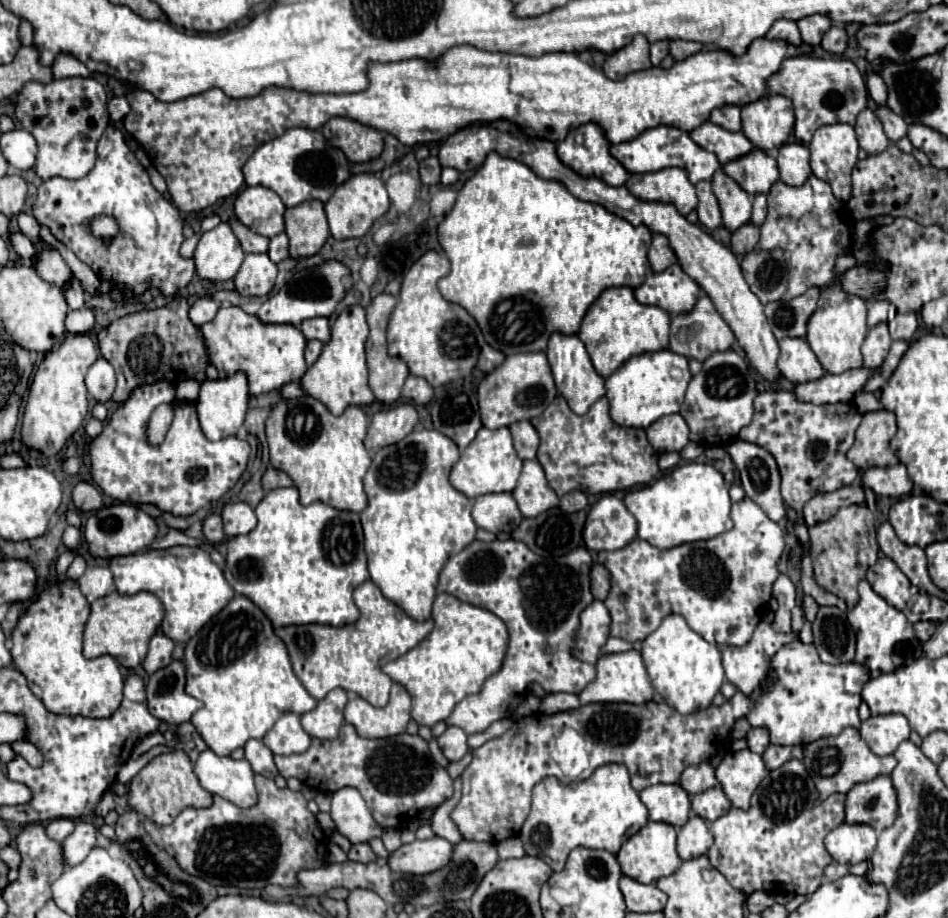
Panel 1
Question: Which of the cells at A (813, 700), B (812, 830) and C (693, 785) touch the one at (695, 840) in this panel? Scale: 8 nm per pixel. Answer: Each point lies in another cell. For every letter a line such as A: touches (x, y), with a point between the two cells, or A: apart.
A: apart
B: touches (713, 837)
C: apart

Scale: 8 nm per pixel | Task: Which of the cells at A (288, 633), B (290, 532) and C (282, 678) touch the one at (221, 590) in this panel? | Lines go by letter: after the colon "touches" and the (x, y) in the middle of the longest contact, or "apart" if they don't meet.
A: apart
B: touches (227, 581)
C: touches (210, 620)

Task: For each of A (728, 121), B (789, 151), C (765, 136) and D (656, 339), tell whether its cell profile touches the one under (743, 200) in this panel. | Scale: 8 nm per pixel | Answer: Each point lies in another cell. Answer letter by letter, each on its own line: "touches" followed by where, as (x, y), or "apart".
A: apart
B: apart
C: apart
D: apart

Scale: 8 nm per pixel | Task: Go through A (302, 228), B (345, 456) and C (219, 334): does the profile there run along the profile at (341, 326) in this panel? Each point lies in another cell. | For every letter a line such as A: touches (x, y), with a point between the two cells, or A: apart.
A: apart
B: touches (329, 409)
C: touches (304, 374)

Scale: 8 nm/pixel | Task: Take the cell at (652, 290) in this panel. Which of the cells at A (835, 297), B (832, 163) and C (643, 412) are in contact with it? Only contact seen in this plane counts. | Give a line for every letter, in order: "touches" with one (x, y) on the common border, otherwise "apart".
A: apart
B: apart
C: apart

